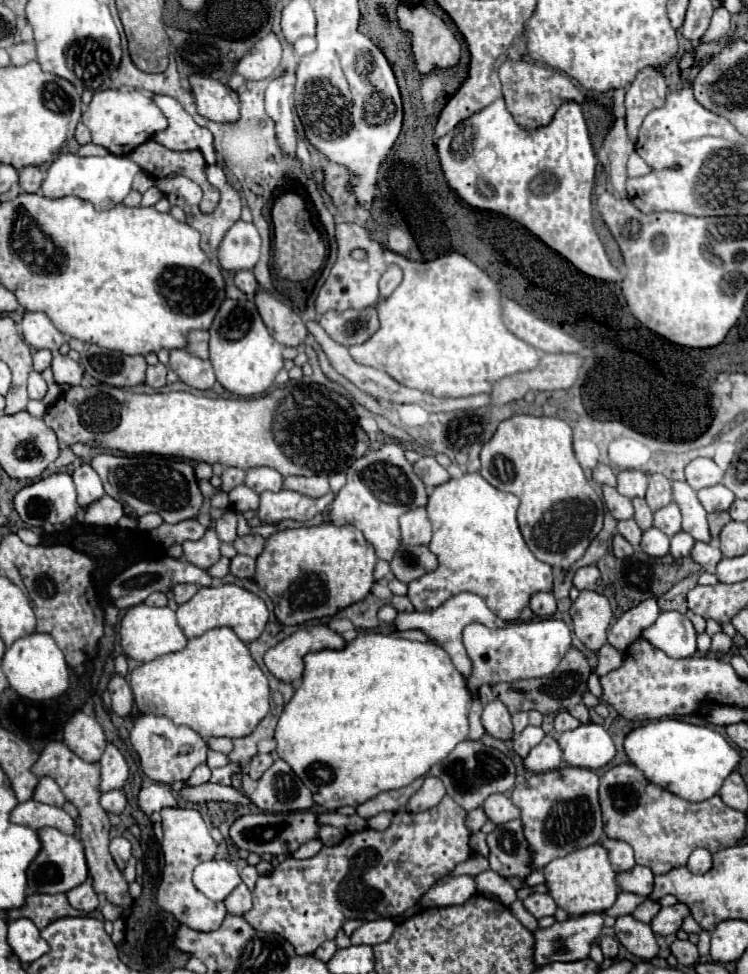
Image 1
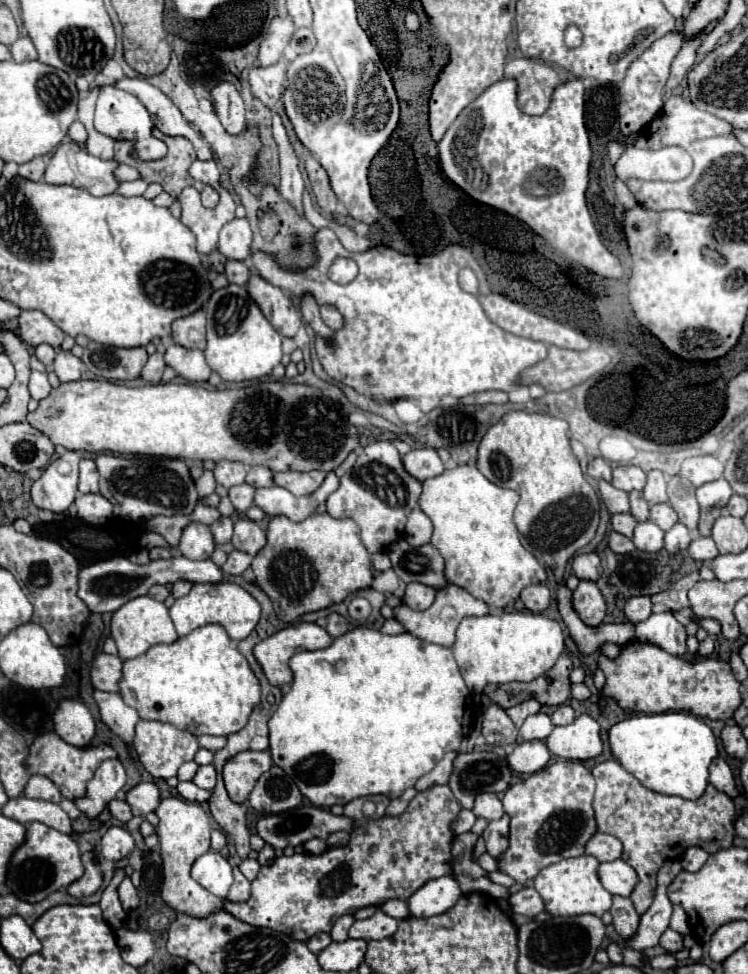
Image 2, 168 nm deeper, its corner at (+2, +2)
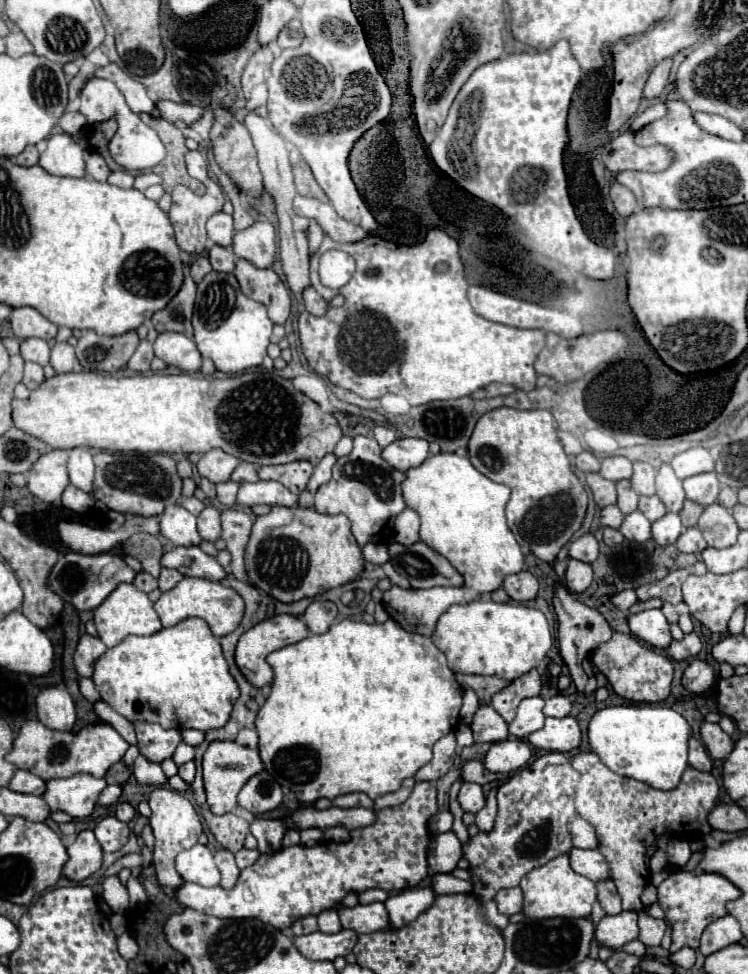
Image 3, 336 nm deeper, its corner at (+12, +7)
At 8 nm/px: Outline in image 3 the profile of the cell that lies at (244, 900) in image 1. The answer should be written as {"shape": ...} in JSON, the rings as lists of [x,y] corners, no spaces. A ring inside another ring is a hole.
{"shape":[[[220,848],[216,852],[216,866],[218,866],[220,874],[222,874],[220,886],[224,890],[232,890],[234,884],[236,884],[236,880],[238,880],[238,876],[240,876],[240,870],[238,870],[238,866],[234,862],[234,854],[228,852],[228,850],[224,850],[224,848]]]}

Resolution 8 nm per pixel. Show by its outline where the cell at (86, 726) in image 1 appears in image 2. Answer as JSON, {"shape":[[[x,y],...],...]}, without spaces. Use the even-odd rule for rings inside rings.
{"shape":[[[74,699],[60,701],[54,713],[54,731],[70,745],[84,747],[94,737],[94,717],[88,707]]]}

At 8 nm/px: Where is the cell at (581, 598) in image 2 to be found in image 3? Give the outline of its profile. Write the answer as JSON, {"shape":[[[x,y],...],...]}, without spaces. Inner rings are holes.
{"shape":[[[570,560],[568,564],[568,570],[566,570],[566,588],[570,592],[584,592],[592,582],[592,568],[590,564],[586,562],[576,562],[576,560]]]}

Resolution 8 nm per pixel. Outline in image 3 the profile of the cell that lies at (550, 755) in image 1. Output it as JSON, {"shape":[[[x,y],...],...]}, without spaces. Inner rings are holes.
{"shape":[[[508,738],[502,742],[494,742],[484,758],[484,766],[488,766],[488,770],[496,770],[502,774],[514,772],[518,768],[522,768],[524,764],[528,764],[528,760],[532,758],[532,750],[528,746],[528,742],[518,740],[518,738]]]}

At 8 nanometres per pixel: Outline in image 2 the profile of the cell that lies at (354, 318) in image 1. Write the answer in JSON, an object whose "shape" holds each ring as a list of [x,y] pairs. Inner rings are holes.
{"shape":[[[322,305],[320,307],[320,313],[322,313],[322,321],[332,329],[340,329],[344,325],[344,317],[340,315],[340,311],[334,307],[334,305]]]}

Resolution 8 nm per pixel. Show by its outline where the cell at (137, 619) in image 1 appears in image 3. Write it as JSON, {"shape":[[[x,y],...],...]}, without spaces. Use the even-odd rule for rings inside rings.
{"shape":[[[120,584],[96,610],[94,610],[94,624],[98,628],[100,640],[112,648],[118,646],[126,636],[136,634],[136,636],[150,636],[162,630],[162,622],[154,610],[152,600],[148,594],[140,592],[134,588],[134,584]]]}

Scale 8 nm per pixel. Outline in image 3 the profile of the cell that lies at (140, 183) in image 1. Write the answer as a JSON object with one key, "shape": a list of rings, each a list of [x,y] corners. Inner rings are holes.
{"shape":[[[86,152],[84,154],[84,160],[86,160],[86,172],[94,180],[98,180],[98,182],[106,182],[106,178],[110,174],[110,168],[106,166],[104,158],[100,154],[96,154],[96,152]]]}

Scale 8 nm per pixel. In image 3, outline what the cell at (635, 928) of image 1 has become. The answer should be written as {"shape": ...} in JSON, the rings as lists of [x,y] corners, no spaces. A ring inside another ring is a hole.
{"shape":[[[604,880],[604,882],[598,882],[596,888],[598,888],[598,902],[604,908],[604,912],[608,916],[620,914],[622,912],[622,900],[620,900],[620,896],[616,892],[614,882],[612,880]]]}

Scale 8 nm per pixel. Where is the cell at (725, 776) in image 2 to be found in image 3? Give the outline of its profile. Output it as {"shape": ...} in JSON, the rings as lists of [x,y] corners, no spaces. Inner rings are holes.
{"shape":[[[690,738],[690,756],[688,764],[700,772],[712,772],[712,760],[698,738]]]}

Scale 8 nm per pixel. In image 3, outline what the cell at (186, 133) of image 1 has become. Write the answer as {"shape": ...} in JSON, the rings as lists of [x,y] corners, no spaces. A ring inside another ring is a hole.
{"shape":[[[108,64],[108,66],[104,66],[104,68],[98,68],[98,70],[94,72],[94,76],[96,76],[96,78],[112,80],[112,82],[120,88],[120,92],[124,94],[124,98],[126,98],[126,102],[128,102],[128,106],[130,106],[132,112],[136,112],[136,114],[142,114],[142,112],[154,114],[154,112],[156,112],[156,100],[152,100],[152,98],[148,96],[146,88],[144,88],[140,82],[132,80],[132,78],[130,78],[126,72],[122,72],[116,64]]]}

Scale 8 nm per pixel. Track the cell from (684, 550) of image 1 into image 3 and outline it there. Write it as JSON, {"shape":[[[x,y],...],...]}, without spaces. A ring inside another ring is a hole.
{"shape":[[[668,512],[664,518],[660,518],[652,524],[652,538],[660,546],[668,546],[668,544],[674,544],[678,540],[682,530],[684,528],[680,524],[680,516],[674,512]]]}

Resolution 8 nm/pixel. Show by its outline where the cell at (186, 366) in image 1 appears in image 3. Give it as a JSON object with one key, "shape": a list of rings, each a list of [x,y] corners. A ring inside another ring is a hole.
{"shape":[[[176,332],[158,334],[154,342],[154,354],[162,358],[168,366],[174,366],[182,372],[198,372],[202,364],[202,356],[194,340]]]}

